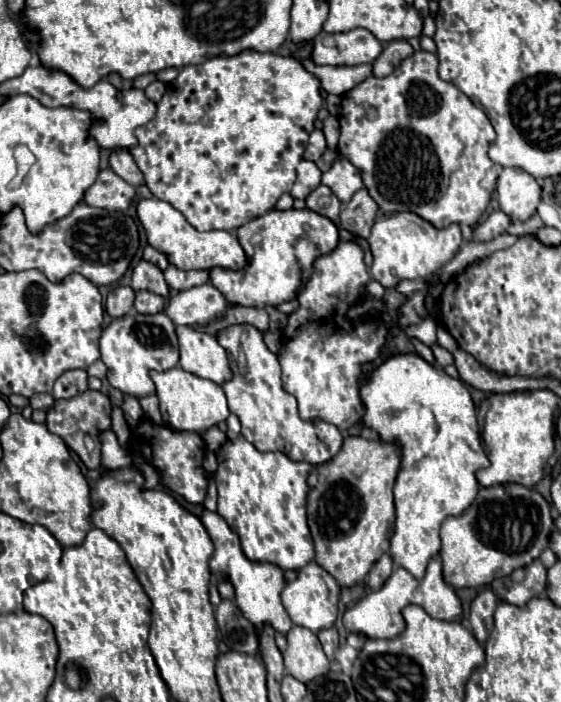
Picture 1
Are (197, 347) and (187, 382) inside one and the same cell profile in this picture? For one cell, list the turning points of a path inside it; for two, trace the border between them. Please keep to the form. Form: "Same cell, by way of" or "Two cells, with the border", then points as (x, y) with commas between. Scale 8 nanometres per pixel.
Two cells, with the border (179, 366), (190, 373), (194, 373), (194, 375), (198, 375), (198, 377), (210, 379), (210, 381), (221, 385)

